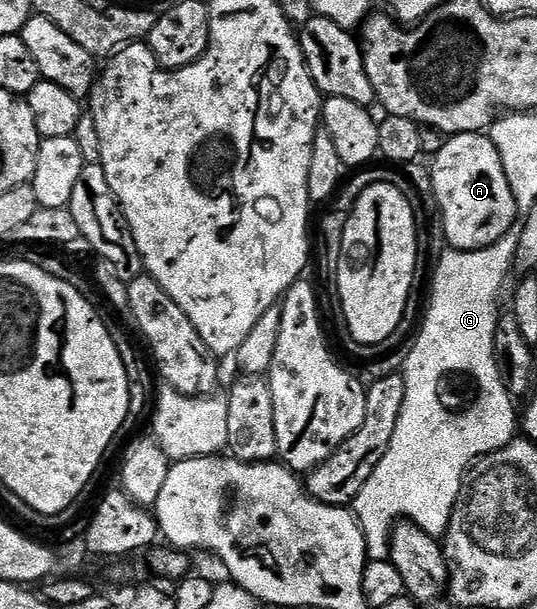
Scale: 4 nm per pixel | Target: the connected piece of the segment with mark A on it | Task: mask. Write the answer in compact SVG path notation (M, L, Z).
M464 132L449 136L443 150L432 157L431 164L433 192L441 207L441 224L445 227L450 249L458 252L479 250L499 242L499 238L514 231L519 220L519 209L513 184L503 170L499 150L488 135Z

